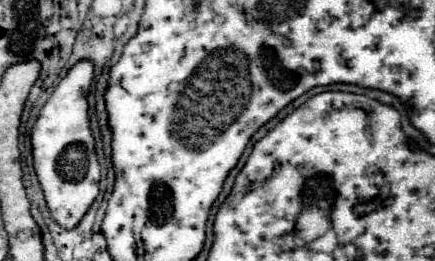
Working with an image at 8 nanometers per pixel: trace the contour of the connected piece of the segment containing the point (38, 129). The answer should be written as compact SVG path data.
M75 63L43 105L31 129L33 167L41 183L51 217L65 229L77 227L99 193L99 163L89 129L87 91L93 81L91 63Z

